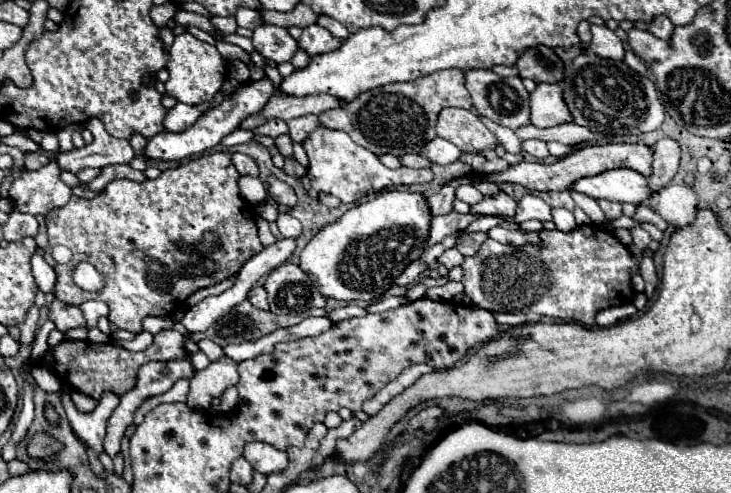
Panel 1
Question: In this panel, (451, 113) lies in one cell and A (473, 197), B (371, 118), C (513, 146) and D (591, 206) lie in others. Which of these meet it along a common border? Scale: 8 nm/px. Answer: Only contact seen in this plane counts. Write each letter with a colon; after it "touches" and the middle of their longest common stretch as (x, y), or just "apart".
A: apart
B: touches (444, 108)
C: touches (489, 129)
D: apart

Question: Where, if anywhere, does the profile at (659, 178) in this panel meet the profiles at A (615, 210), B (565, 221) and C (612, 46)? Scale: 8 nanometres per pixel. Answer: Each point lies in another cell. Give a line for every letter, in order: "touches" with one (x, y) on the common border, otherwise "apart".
A: apart
B: apart
C: apart

